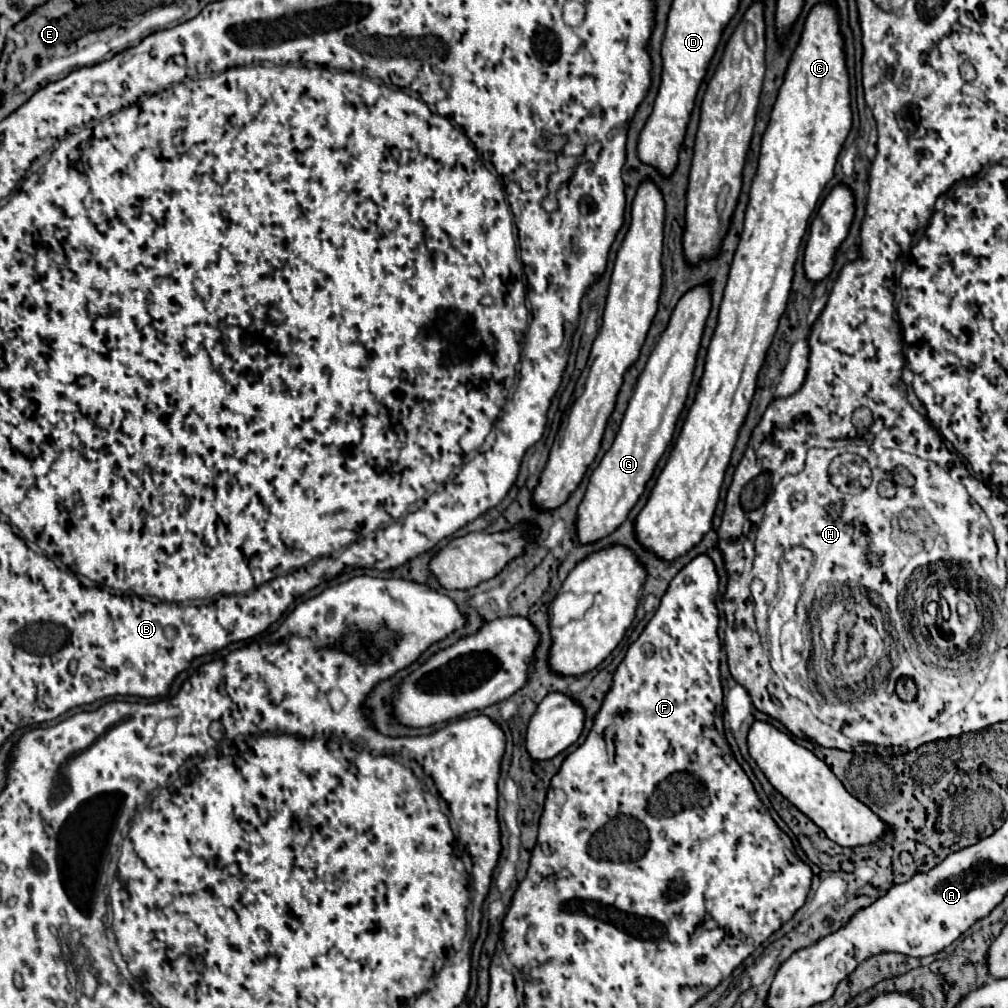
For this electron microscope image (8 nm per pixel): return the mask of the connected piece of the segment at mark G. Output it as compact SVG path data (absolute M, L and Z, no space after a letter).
M695 287L677 303L667 329L663 331L645 365L645 371L641 373L641 379L637 381L615 443L591 475L587 493L579 505L577 537L581 543L597 541L617 529L627 519L637 499L643 495L645 483L651 479L657 461L673 439L675 423L687 399L687 389L693 377L695 357L709 309L711 295L707 287Z

